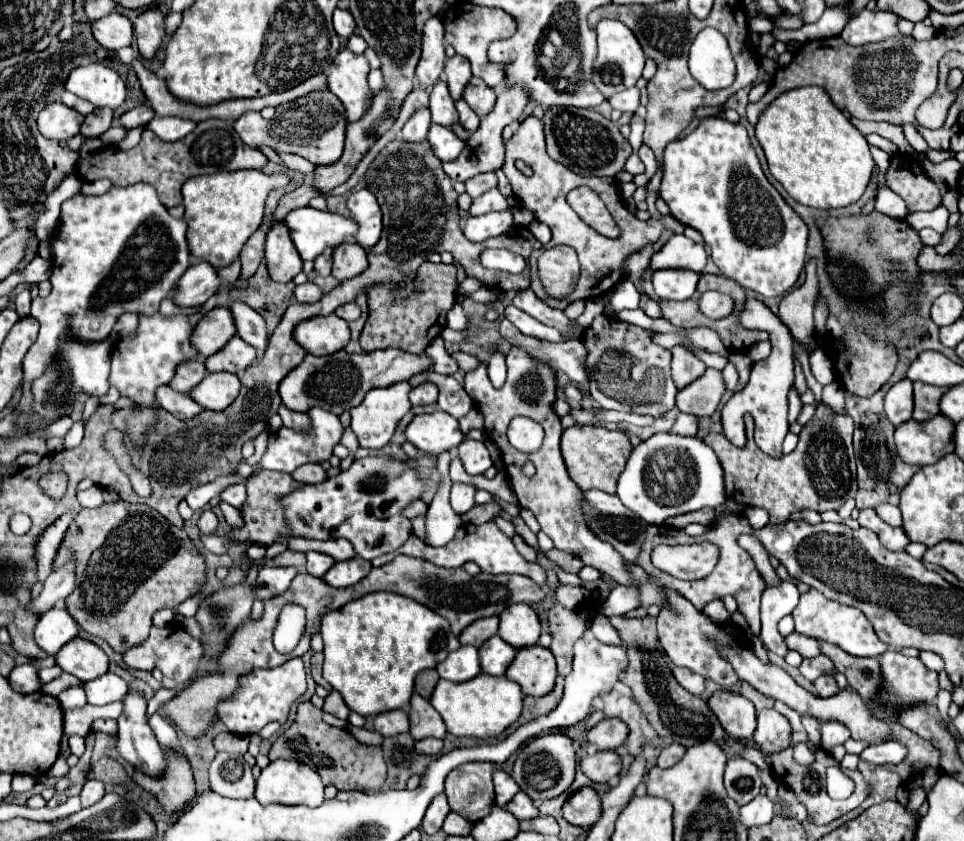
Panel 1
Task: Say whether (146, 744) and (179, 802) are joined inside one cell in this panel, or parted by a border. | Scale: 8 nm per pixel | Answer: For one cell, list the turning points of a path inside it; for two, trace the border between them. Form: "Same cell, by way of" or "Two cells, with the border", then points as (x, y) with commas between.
Two cells, with the border (135, 769), (140, 770), (142, 773), (148, 774), (152, 777), (160, 777), (160, 775), (164, 772), (164, 769), (166, 769), (164, 749)

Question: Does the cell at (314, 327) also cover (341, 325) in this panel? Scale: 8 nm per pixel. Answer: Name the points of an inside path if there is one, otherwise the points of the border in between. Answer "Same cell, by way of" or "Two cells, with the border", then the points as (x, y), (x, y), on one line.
Same cell, by way of (328, 328)

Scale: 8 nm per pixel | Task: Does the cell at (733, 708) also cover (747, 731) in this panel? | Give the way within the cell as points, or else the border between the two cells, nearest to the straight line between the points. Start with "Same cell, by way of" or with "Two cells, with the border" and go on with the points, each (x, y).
Same cell, by way of (742, 715)

